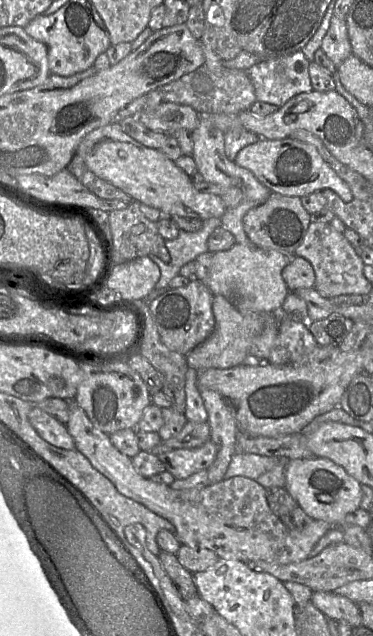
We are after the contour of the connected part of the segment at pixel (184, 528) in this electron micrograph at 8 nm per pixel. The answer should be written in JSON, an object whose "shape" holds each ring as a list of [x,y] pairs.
{"shape":[[[70,402],[66,426],[74,439],[75,449],[106,476],[119,493],[172,523],[181,545],[209,549],[219,559],[289,564],[308,559],[315,544],[333,527],[326,521],[314,519],[303,529],[289,529],[270,509],[266,489],[256,480],[242,476],[223,479],[201,489],[175,490],[169,485],[155,483],[141,476],[134,469],[131,458],[121,453],[112,444],[110,436],[95,427],[85,411],[74,402]]]}

